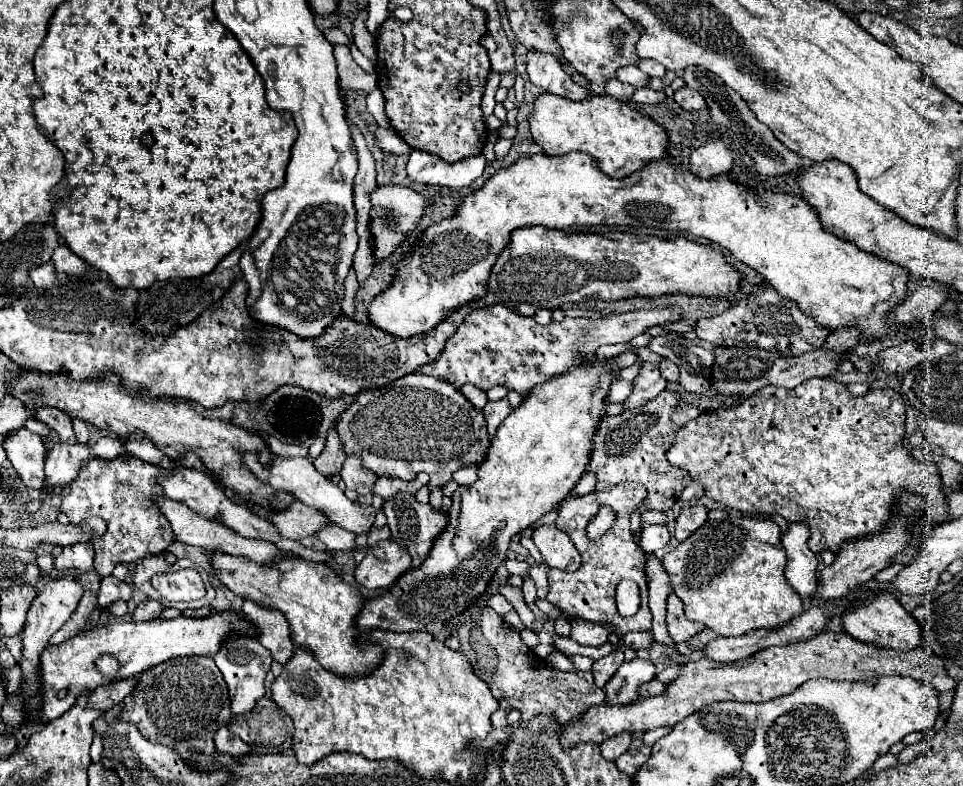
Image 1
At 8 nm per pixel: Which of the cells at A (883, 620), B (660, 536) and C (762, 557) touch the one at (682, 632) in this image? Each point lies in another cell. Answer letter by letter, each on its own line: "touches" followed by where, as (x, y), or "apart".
A: apart
B: apart
C: touches (686, 614)

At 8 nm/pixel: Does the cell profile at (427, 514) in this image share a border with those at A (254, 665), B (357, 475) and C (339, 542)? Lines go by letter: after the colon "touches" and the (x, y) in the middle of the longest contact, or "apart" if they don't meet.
A: apart
B: apart
C: apart

